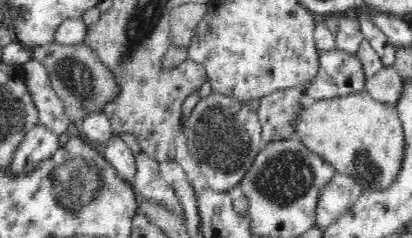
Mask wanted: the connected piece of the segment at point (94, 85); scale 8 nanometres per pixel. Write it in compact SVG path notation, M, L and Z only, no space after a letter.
M55 43L32 48L32 60L45 66L55 93L63 102L64 114L80 125L93 114L103 114L106 106L119 95L119 86L109 67L86 44Z

